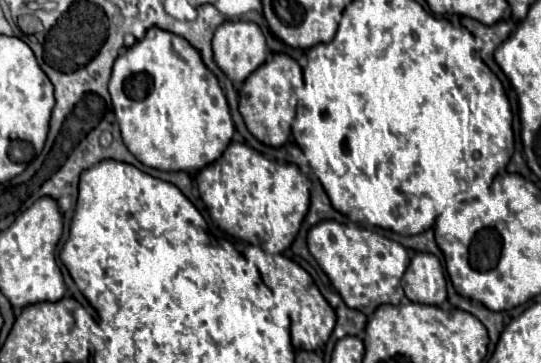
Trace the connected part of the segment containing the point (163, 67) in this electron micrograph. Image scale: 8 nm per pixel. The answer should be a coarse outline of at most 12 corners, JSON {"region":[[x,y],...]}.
{"region":[[157,26],[117,56],[129,152],[201,170],[235,132],[215,74]]}

